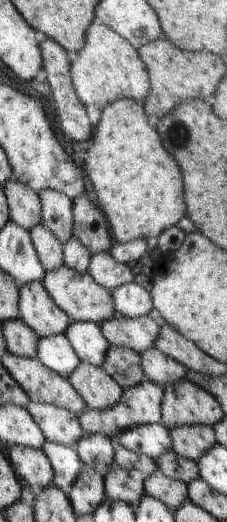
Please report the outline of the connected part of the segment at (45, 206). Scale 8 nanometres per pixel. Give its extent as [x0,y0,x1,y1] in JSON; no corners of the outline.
[39,189,74,244]

